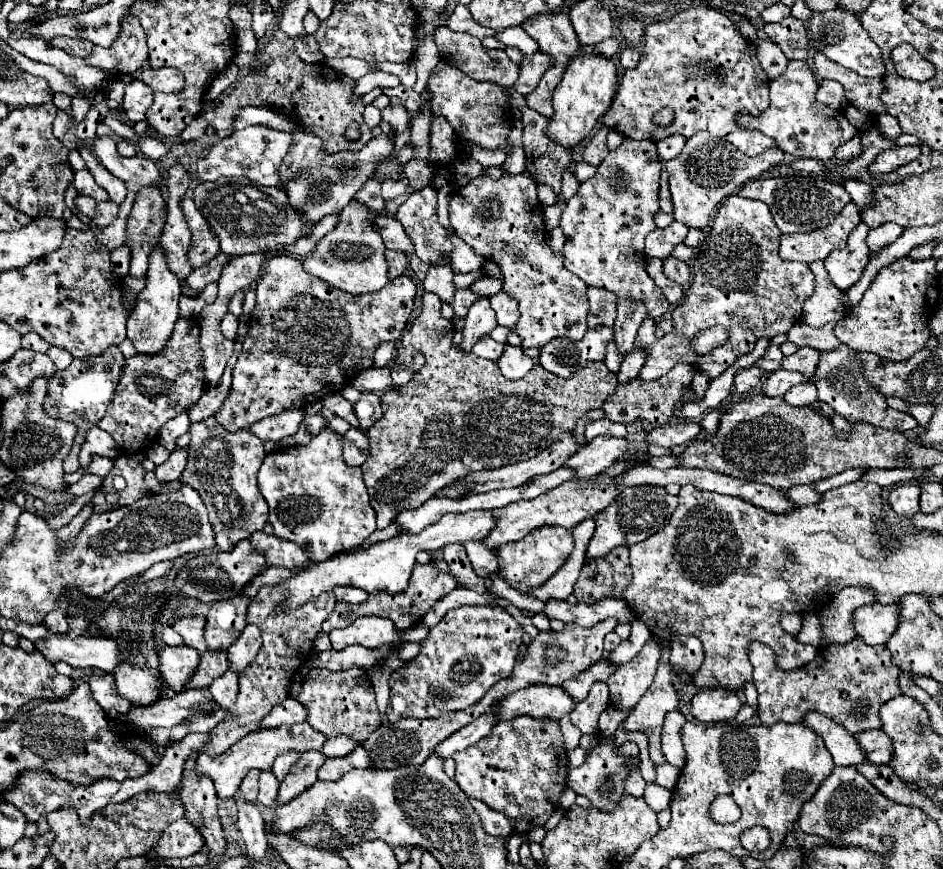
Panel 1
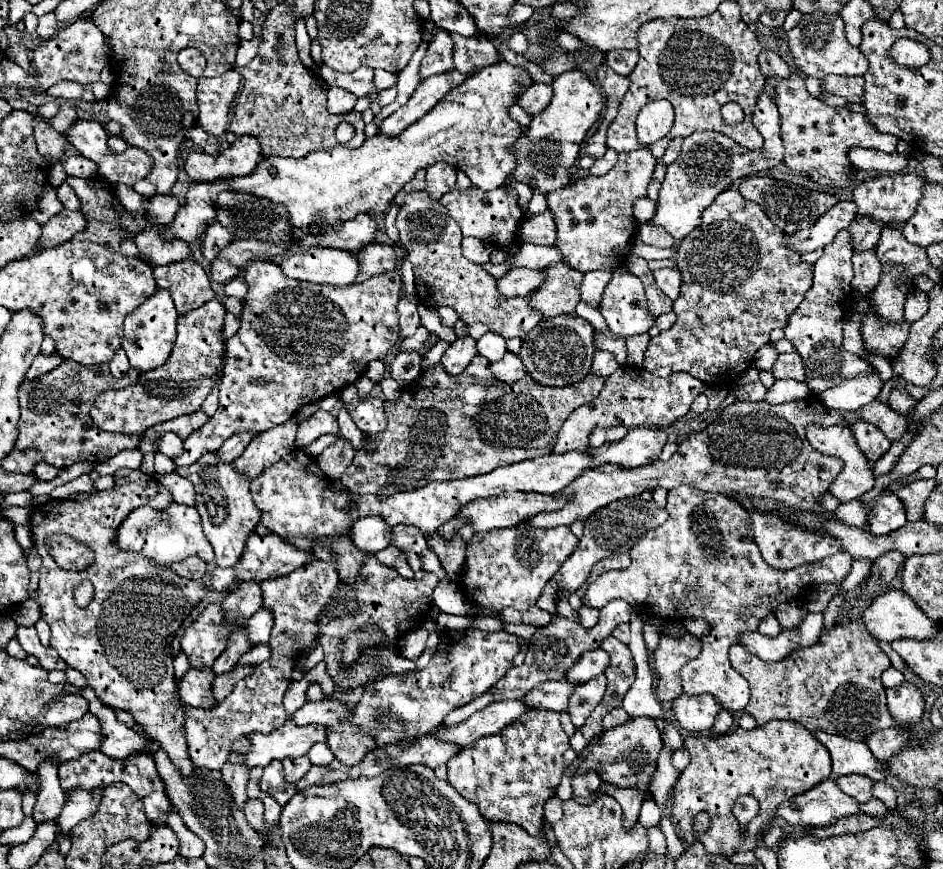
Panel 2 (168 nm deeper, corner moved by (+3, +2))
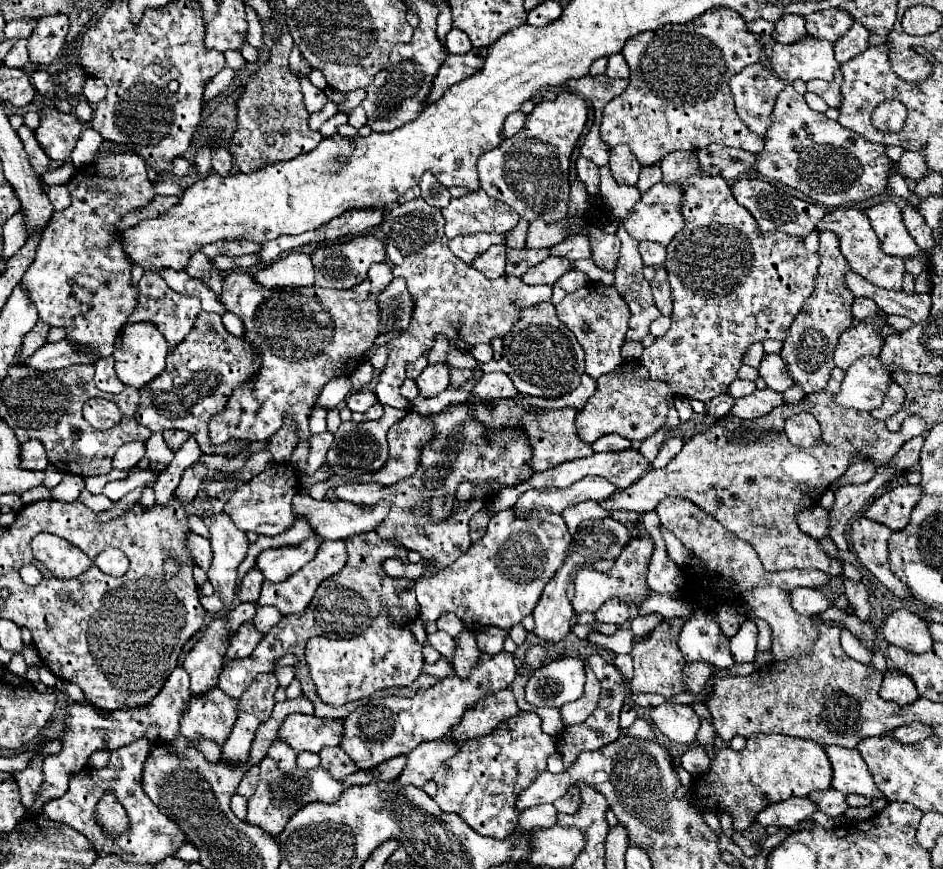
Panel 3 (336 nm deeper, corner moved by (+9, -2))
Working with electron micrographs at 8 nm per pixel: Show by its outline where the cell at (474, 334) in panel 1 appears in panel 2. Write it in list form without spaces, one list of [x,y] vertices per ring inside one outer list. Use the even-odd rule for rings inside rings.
[[[466,335],[466,337],[458,337],[448,349],[446,349],[446,353],[442,355],[442,365],[444,365],[444,369],[450,373],[450,375],[458,375],[458,373],[462,373],[468,365],[470,365],[470,361],[474,359],[478,355],[478,351],[476,351],[476,341],[470,337],[470,335]]]

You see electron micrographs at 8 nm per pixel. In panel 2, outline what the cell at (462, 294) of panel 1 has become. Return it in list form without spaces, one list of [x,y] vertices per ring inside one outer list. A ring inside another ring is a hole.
[[[414,191],[404,197],[396,227],[400,233],[400,241],[410,253],[416,275],[416,293],[424,305],[450,305],[456,309],[462,321],[486,323],[490,331],[502,335],[504,339],[526,337],[528,331],[538,325],[540,313],[530,307],[528,297],[500,297],[496,291],[496,279],[482,271],[480,265],[464,259],[460,251],[462,233],[458,223],[448,215],[446,207],[442,207],[438,201],[432,201],[426,191]]]

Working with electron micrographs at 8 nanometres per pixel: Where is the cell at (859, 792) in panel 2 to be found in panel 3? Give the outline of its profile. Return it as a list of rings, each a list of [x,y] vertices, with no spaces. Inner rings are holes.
[[[832,787],[826,789],[826,791],[818,791],[818,793],[814,793],[814,795],[808,795],[808,797],[810,797],[812,803],[816,803],[818,811],[822,811],[822,813],[826,813],[826,815],[830,815],[830,817],[842,815],[842,813],[848,809],[848,805],[844,803],[846,795],[840,793],[840,791],[834,791]]]

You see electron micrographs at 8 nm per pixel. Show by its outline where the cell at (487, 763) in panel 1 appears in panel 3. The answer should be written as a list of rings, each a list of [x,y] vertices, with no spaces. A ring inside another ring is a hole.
[[[520,711],[514,719],[502,721],[490,735],[466,741],[458,755],[446,759],[432,777],[438,785],[434,801],[446,813],[456,813],[476,833],[506,839],[518,825],[514,801],[542,771],[546,759],[556,753],[554,737],[542,733],[540,717],[532,711]]]

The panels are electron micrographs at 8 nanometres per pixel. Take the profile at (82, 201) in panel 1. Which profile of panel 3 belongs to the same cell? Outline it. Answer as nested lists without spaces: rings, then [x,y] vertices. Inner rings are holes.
[[[66,185],[48,187],[46,193],[48,193],[48,199],[52,201],[52,205],[54,205],[56,211],[62,211],[62,209],[66,209],[70,205],[70,191],[66,189]]]

